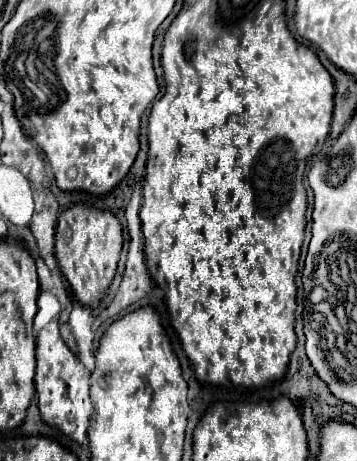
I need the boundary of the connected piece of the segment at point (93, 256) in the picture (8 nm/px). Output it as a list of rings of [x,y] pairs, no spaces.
[[[75,204],[67,208],[67,212],[61,212],[55,232],[55,258],[65,280],[69,282],[73,298],[79,304],[91,308],[99,306],[101,298],[105,296],[115,278],[121,246],[121,224],[111,212],[83,204]]]

